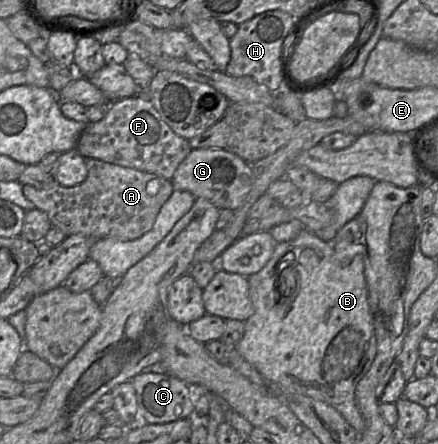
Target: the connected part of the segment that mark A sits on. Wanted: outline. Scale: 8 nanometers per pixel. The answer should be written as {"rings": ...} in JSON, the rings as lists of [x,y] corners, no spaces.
{"rings":[[[86,159],[85,162],[87,177],[81,184],[65,187],[55,182],[44,189],[23,185],[24,196],[36,209],[48,215],[52,227],[59,228],[66,236],[83,234],[97,240],[132,241],[149,232],[161,207],[174,191],[171,181],[97,159]]]}

